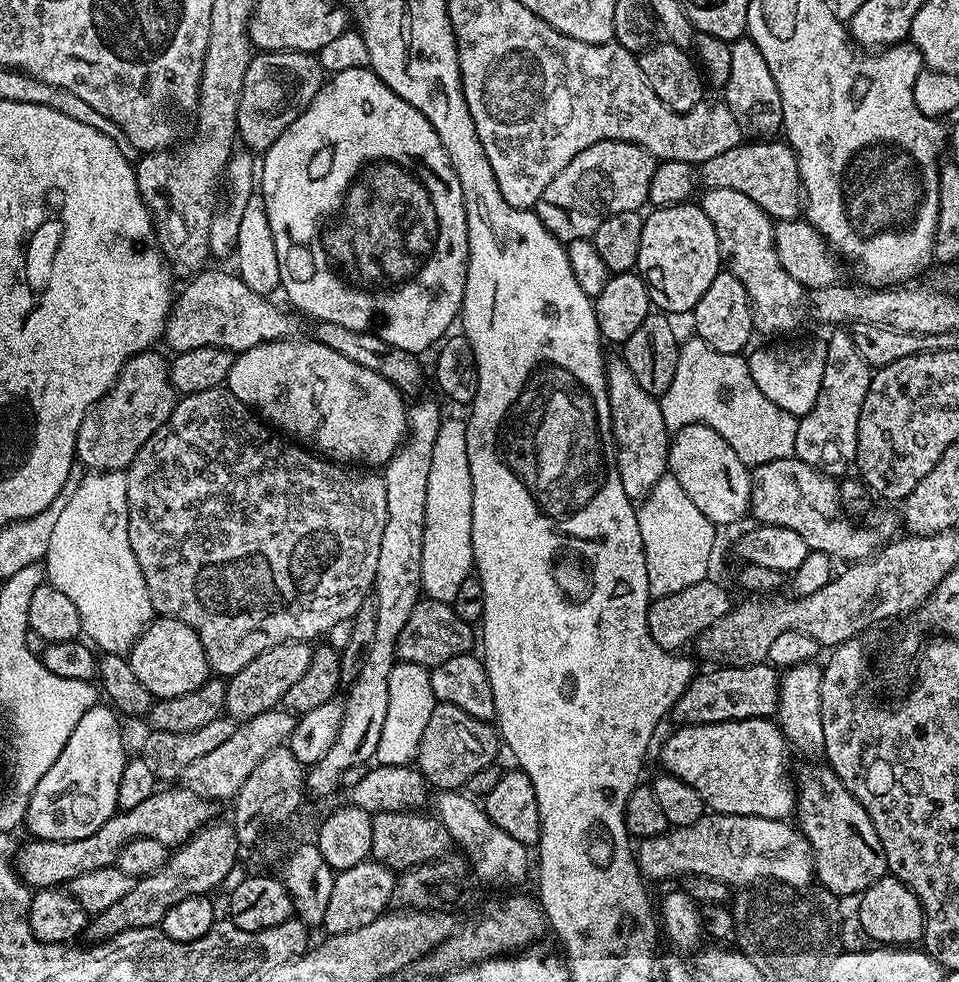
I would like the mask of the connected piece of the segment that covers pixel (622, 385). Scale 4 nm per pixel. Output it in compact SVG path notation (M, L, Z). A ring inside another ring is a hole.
M609 359L604 373L610 398L612 437L616 443L618 478L622 478L622 490L626 490L626 498L639 502L648 497L650 490L654 490L656 483L669 471L670 430L662 418L659 399L638 386L624 359Z

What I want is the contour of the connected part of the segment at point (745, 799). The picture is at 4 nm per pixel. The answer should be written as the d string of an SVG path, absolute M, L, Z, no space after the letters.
M771 719L686 724L675 729L660 748L665 773L694 786L712 812L788 820L795 813L798 792L788 777L790 745L779 723Z

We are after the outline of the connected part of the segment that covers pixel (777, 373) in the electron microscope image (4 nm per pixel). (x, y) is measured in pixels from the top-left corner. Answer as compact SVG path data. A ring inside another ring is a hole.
M823 339L804 340L801 344L776 343L780 342L765 343L768 344L765 348L753 347L747 353L746 359L754 378L754 386L758 386L758 390L762 390L762 394L766 394L774 406L782 406L782 410L797 418L805 416L814 406L818 390L822 386L827 343Z

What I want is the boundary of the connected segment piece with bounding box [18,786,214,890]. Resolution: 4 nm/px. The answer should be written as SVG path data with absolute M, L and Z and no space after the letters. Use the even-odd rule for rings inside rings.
M168 786L158 790L146 802L134 806L134 810L117 811L94 834L73 840L37 840L29 839L29 844L19 849L18 871L20 879L33 890L55 888L67 885L69 880L79 878L81 874L90 874L90 870L111 868L116 863L118 854L125 844L138 838L154 838L169 846L186 843L199 828L213 819L213 801L201 798L189 788ZM20 860L20 864L19 864Z

